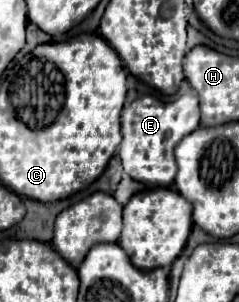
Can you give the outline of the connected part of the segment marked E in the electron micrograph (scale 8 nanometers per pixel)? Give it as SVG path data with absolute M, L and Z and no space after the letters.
M193 88L192 94L182 92L182 96L175 98L173 102L161 102L150 95L133 100L121 112L123 142L119 146L119 156L125 172L137 182L145 182L145 184L153 184L153 186L171 186L175 180L175 174L177 174L177 162L173 156L173 148L181 142L183 136L191 134L197 128L199 128L199 94L195 92L195 88Z

